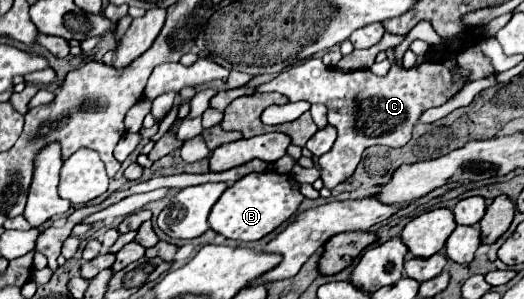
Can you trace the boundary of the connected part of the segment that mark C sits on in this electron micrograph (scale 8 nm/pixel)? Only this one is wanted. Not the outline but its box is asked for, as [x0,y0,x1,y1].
[255,48,469,188]

